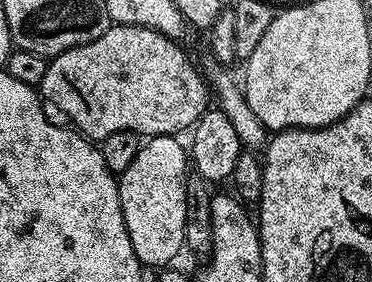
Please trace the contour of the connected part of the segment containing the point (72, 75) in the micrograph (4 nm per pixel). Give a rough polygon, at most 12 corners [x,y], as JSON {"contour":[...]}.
{"contour":[[110,25],[40,93],[90,140],[180,135],[210,87],[173,42]]}

